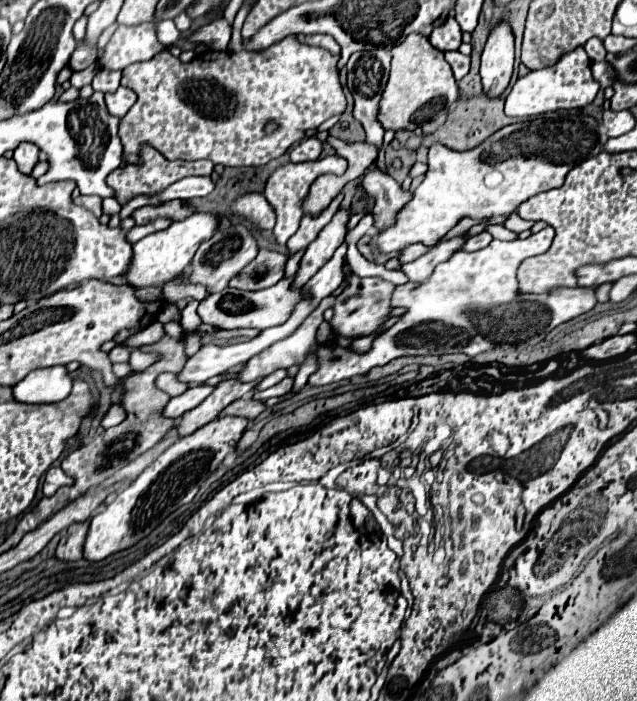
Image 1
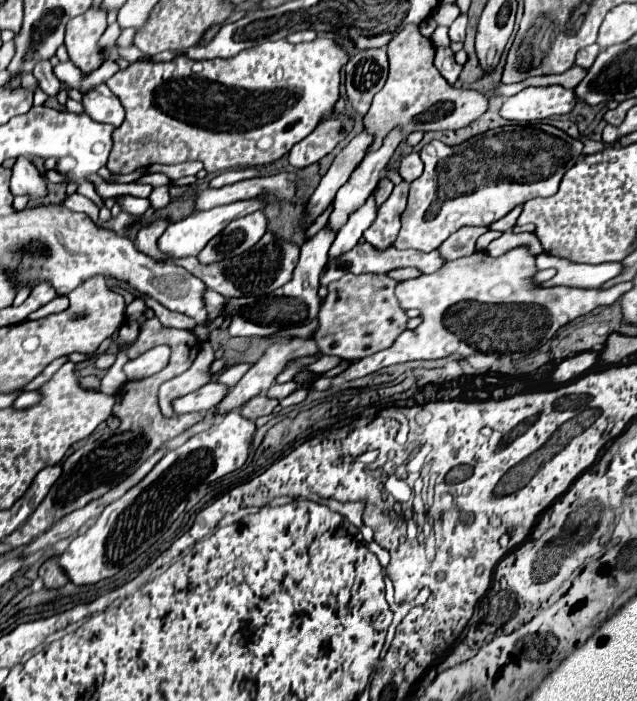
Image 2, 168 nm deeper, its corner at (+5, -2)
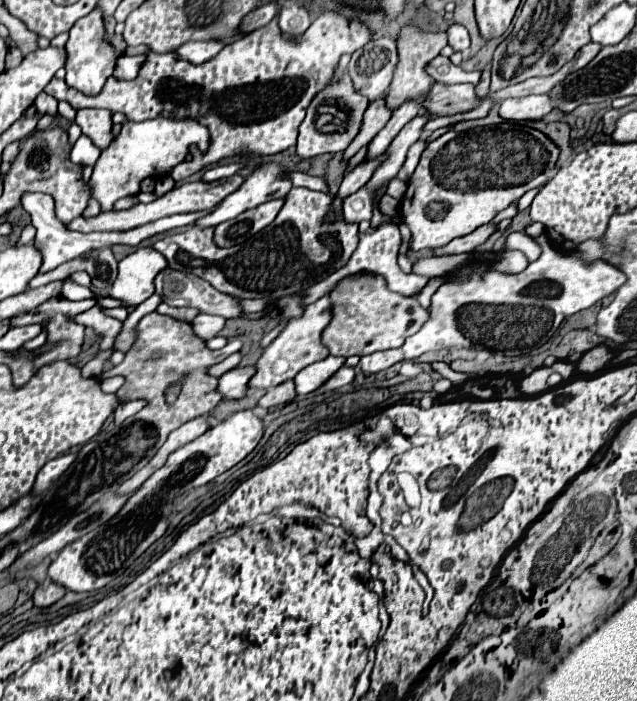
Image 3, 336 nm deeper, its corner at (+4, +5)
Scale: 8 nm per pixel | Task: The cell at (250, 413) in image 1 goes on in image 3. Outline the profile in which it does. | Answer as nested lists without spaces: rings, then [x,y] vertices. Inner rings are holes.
[[[288,379],[284,385],[280,383],[278,387],[274,387],[274,389],[270,389],[270,391],[266,391],[266,395],[258,401],[258,411],[262,409],[262,411],[266,411],[266,409],[270,409],[270,407],[274,407],[274,405],[282,405],[282,403],[286,403],[286,401],[292,401],[296,397],[296,391],[294,391],[294,381],[292,379]]]

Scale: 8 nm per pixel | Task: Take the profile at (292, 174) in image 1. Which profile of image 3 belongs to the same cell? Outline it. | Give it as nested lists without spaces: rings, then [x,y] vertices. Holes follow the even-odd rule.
[[[234,175],[230,179],[222,179],[222,181],[214,181],[214,183],[206,183],[206,181],[192,181],[192,183],[184,183],[174,187],[172,191],[168,191],[166,195],[154,199],[152,203],[136,203],[134,207],[130,207],[128,211],[102,211],[92,219],[86,217],[78,217],[74,219],[70,225],[66,225],[68,229],[80,231],[80,233],[90,233],[90,231],[128,231],[152,221],[158,221],[162,217],[170,217],[170,215],[178,215],[178,213],[194,213],[194,211],[208,211],[212,209],[216,203],[220,203],[224,197],[228,197],[230,193],[234,193],[240,185],[244,183],[244,179],[240,175]]]

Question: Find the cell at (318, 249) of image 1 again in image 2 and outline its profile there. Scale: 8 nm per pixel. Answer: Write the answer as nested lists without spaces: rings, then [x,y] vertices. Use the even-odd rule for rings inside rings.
[[[401,128],[391,130],[385,136],[381,148],[367,152],[365,158],[361,160],[361,164],[353,170],[351,178],[339,188],[339,192],[335,196],[333,212],[329,216],[335,230],[339,230],[341,224],[345,222],[345,218],[349,218],[349,210],[355,210],[357,206],[361,206],[361,202],[365,202],[365,198],[369,198],[369,194],[377,188],[385,166],[389,164],[393,152],[397,150],[397,146],[401,144],[403,138],[405,136],[401,134]]]

